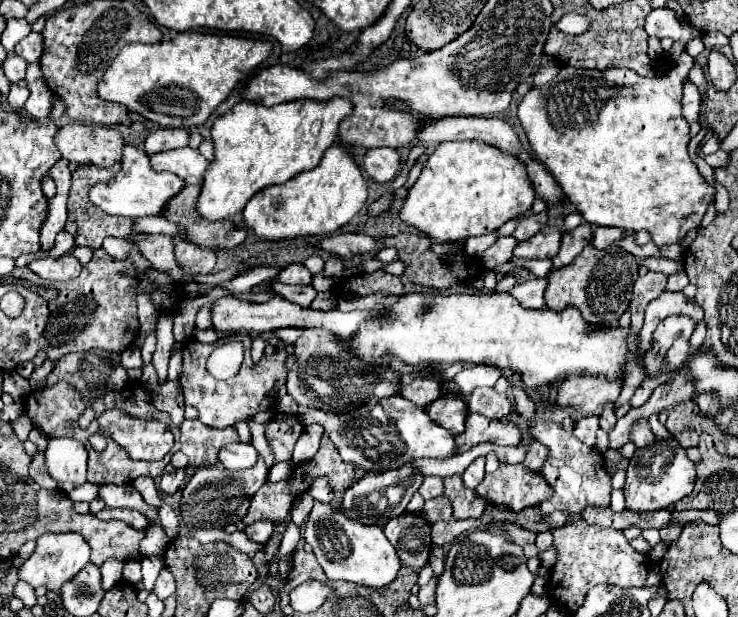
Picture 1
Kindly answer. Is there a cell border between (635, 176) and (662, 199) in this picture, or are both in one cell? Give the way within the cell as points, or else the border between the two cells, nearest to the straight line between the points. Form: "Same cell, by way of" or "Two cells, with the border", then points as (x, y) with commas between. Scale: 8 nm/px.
Same cell, by way of (646, 192)

